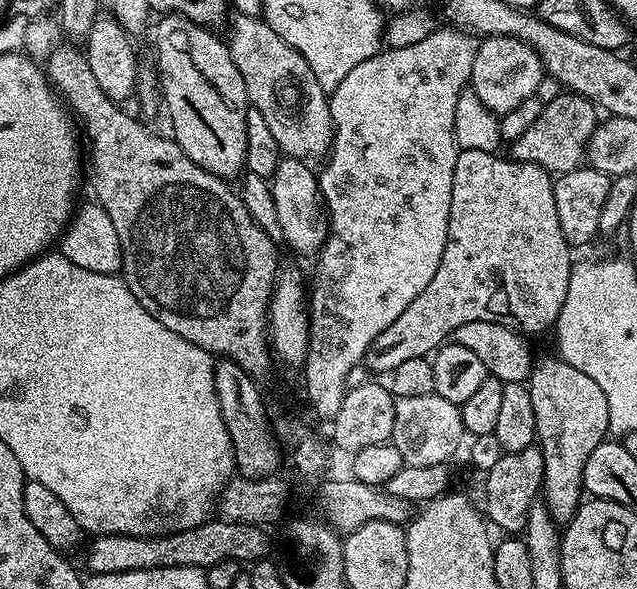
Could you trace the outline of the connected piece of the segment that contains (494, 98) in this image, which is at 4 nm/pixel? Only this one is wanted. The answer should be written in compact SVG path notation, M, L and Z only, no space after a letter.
M487 37L476 48L469 88L491 113L501 115L524 103L524 99L535 96L543 78L542 64L532 47L515 37Z

